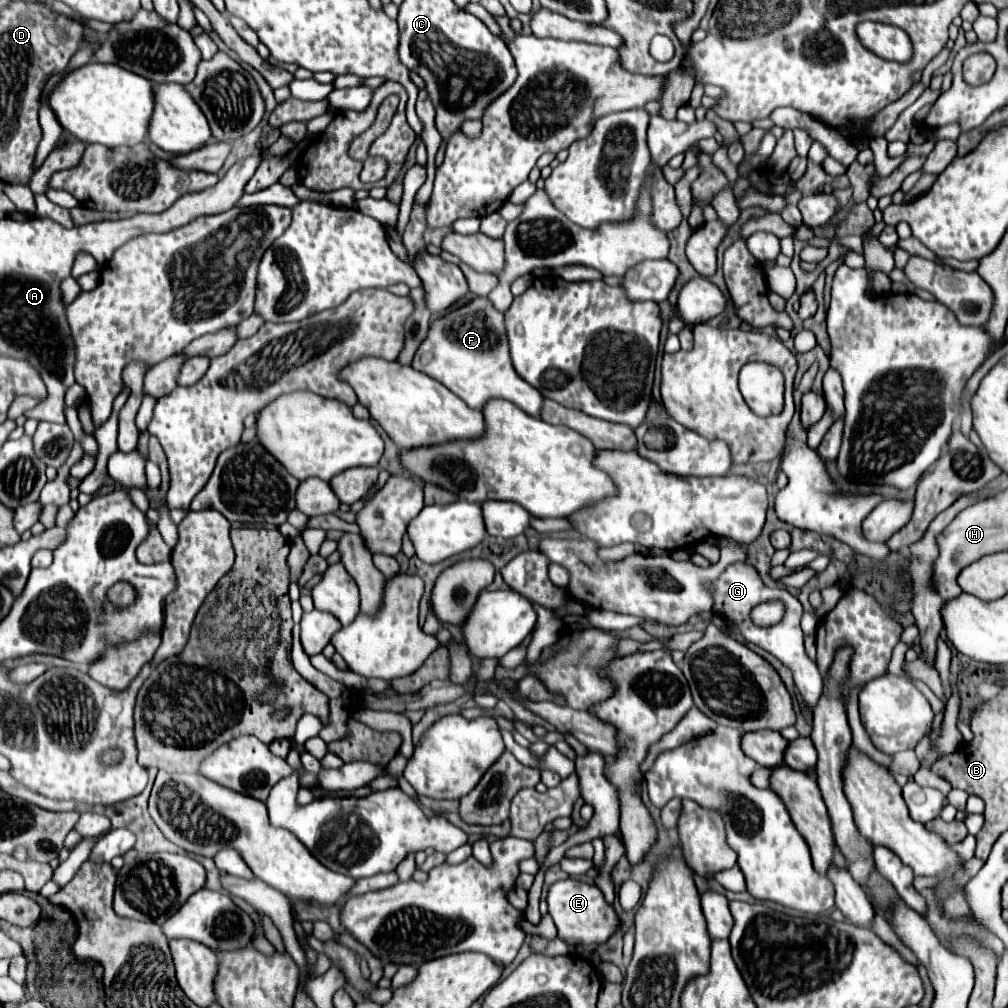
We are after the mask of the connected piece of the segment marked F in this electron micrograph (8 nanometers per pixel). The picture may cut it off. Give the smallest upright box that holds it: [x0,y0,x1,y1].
[411,297,543,417]

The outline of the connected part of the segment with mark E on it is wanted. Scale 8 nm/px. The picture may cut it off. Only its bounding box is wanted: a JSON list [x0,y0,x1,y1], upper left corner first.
[549,879,621,945]

